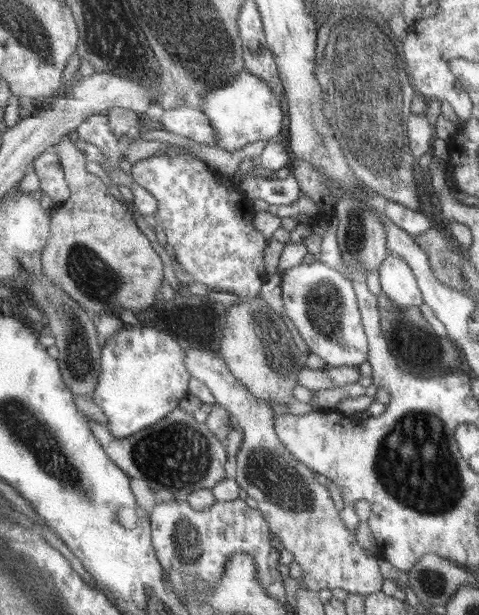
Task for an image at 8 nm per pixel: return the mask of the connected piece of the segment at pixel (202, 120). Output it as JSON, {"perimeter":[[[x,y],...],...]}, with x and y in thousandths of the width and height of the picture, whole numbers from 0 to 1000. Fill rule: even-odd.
{"perimeter":[[[378,171],[347,179],[336,190],[342,210],[392,226],[403,226],[418,236],[453,239],[457,226],[436,190],[415,176]]]}

